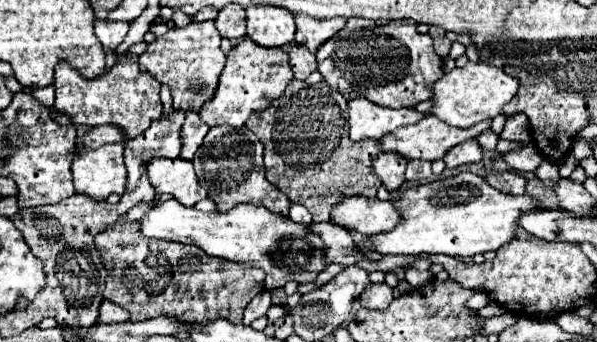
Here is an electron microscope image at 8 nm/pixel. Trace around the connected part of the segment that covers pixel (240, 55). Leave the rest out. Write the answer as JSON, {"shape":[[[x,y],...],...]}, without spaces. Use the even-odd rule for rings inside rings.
{"shape":[[[243,38],[237,46],[227,54],[227,64],[219,76],[219,84],[215,94],[203,104],[199,116],[209,126],[233,126],[241,128],[249,114],[255,110],[263,110],[269,106],[273,98],[279,98],[293,78],[293,72],[287,62],[287,52],[283,48],[265,48],[257,46],[251,38]]]}

